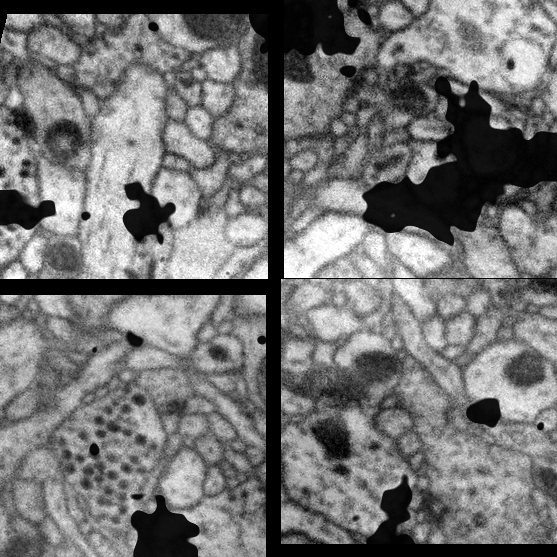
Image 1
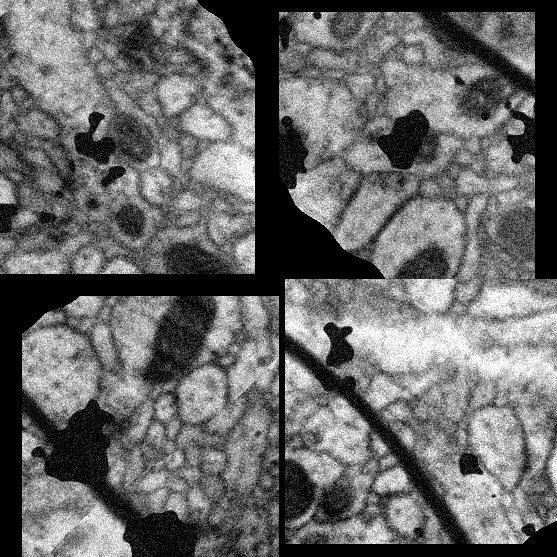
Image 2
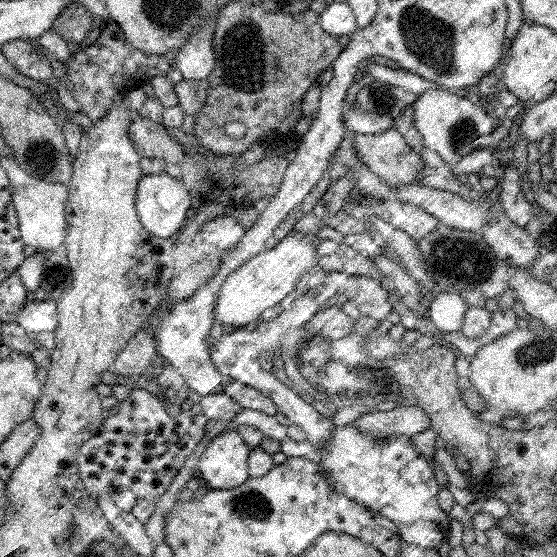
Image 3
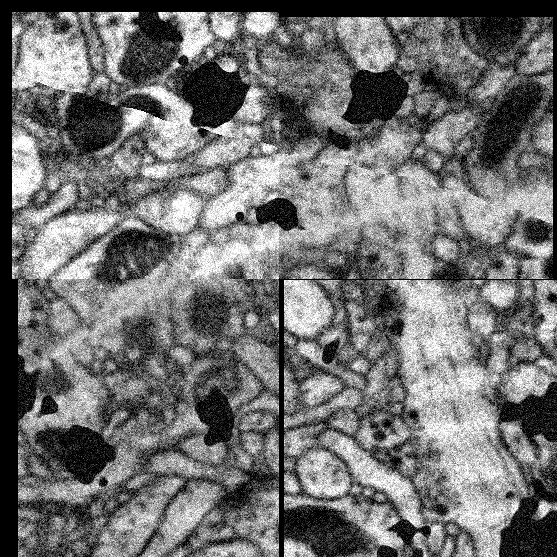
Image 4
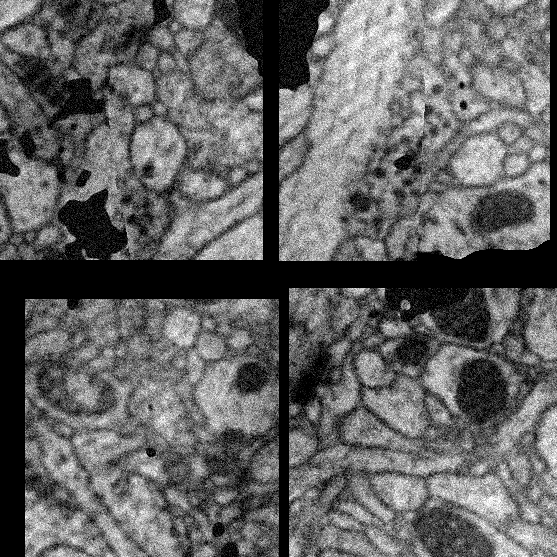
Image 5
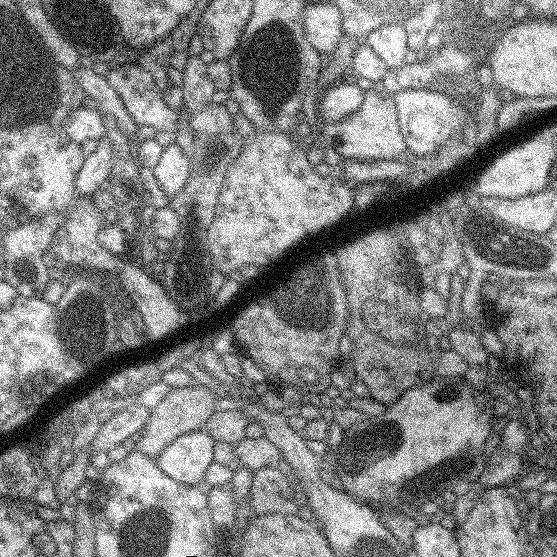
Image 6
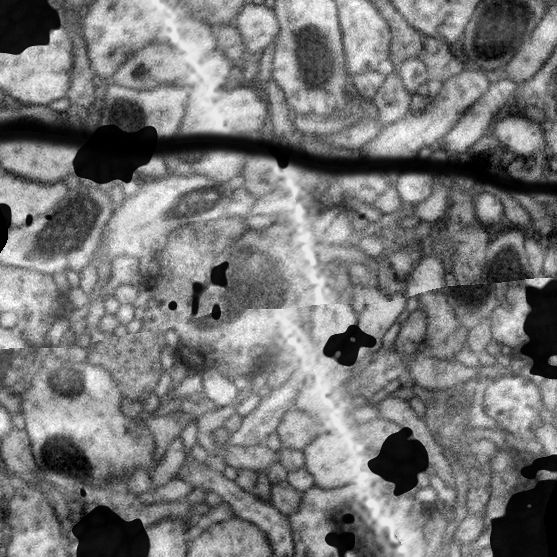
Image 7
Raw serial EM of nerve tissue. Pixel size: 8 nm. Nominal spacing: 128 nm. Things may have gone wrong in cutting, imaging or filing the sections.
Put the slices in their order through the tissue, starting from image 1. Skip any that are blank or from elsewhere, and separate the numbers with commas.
1, 3, 5, 4, 2, 7, 6

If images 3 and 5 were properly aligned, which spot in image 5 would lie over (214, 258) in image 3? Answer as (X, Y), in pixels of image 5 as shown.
(212, 212)

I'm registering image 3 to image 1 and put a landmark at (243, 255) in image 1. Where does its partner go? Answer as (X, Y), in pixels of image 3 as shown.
(237, 256)

